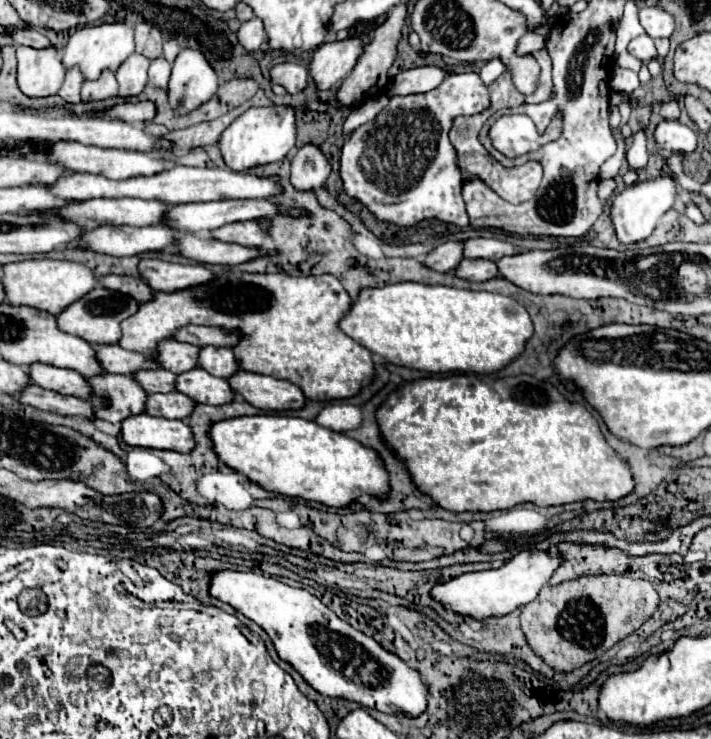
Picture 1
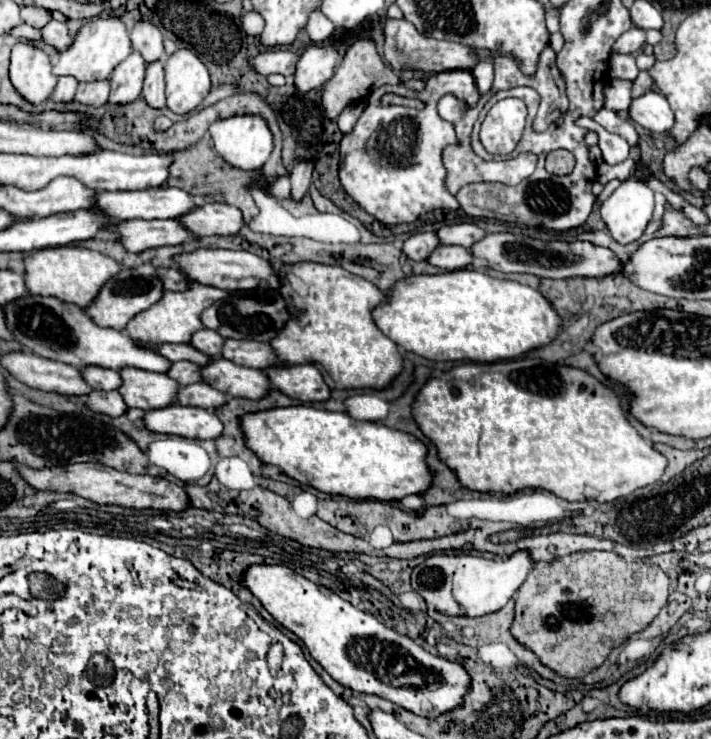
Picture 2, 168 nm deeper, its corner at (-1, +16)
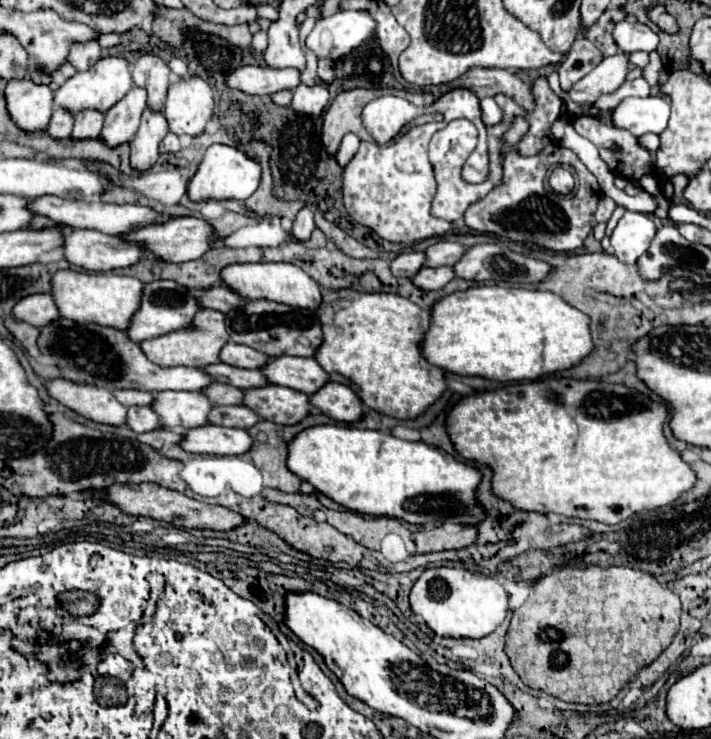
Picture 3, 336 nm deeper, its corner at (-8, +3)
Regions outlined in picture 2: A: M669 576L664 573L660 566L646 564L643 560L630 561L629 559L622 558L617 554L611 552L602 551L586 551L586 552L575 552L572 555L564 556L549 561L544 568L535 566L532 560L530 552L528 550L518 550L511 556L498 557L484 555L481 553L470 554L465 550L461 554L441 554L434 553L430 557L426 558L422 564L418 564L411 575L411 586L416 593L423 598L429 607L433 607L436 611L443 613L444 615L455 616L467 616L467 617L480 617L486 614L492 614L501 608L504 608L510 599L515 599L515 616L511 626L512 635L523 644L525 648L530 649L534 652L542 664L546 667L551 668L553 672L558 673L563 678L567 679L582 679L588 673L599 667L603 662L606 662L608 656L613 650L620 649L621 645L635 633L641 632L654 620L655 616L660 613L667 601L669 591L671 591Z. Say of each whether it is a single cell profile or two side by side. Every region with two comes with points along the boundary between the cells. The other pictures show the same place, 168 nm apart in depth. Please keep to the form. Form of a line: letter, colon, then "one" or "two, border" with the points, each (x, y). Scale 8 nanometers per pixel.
A: two, border (535, 566), (514, 593), (514, 597)

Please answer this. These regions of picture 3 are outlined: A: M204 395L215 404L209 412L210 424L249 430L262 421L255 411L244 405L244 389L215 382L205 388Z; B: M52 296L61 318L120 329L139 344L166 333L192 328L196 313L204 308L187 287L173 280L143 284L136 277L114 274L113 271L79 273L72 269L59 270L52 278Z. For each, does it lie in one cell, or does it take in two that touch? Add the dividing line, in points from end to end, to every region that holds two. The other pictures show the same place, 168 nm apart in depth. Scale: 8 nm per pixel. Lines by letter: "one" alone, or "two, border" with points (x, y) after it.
A: two, border (243, 405), (217, 404), (215, 406)
B: two, border (145, 284), (139, 307), (126, 330)

